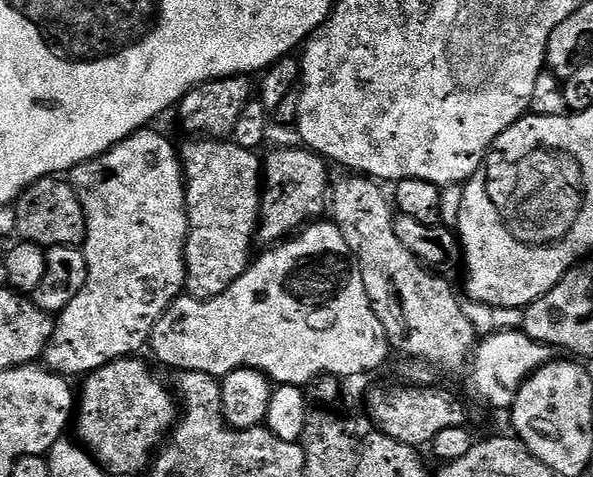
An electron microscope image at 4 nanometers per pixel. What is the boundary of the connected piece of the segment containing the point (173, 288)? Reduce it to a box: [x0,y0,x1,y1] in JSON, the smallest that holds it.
[42,130,187,374]

